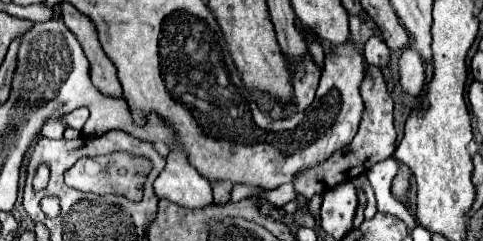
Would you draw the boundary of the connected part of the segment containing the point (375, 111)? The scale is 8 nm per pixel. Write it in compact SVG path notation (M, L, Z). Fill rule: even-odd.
M374 67L366 69L360 93L362 93L366 109L364 109L364 117L362 117L360 129L352 141L352 145L334 153L334 157L330 157L330 161L324 161L322 165L316 165L314 169L310 169L306 173L300 173L294 179L294 187L296 187L298 195L304 195L306 199L310 199L314 193L324 193L326 189L332 189L338 183L352 181L354 177L366 173L374 163L384 161L384 159L394 155L394 149L396 149L396 129L392 123L394 103L392 103L388 89L386 89L386 83L384 83L380 69L374 69Z

